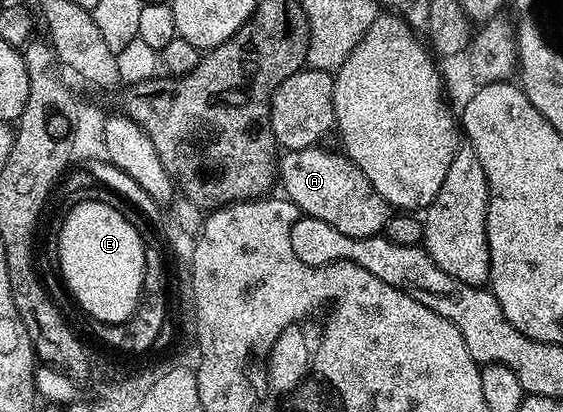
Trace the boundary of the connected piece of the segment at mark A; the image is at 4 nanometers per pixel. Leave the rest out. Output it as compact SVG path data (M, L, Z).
M323 147L293 149L277 161L277 177L286 200L299 208L300 214L325 219L341 235L377 237L393 216L392 206L365 179L365 175L342 152L326 153Z

